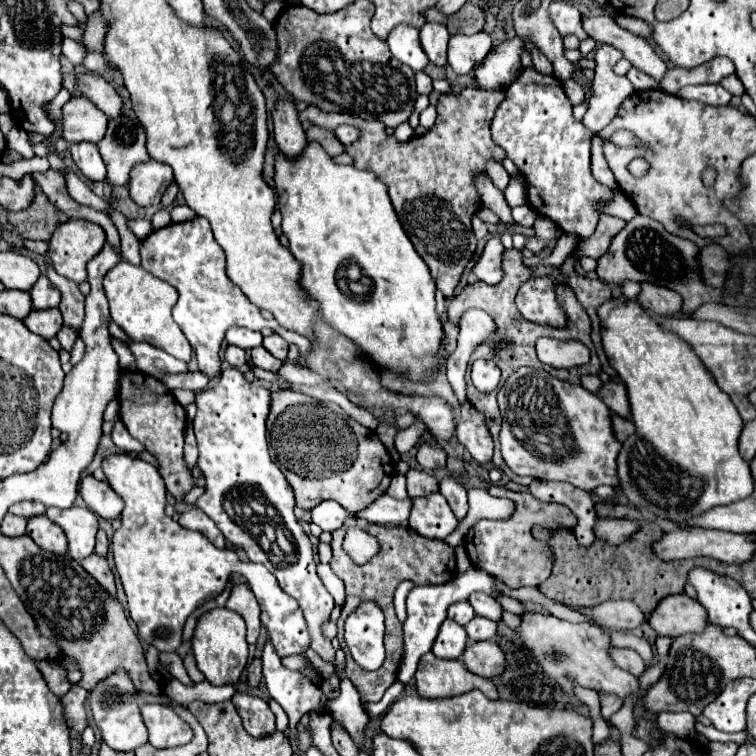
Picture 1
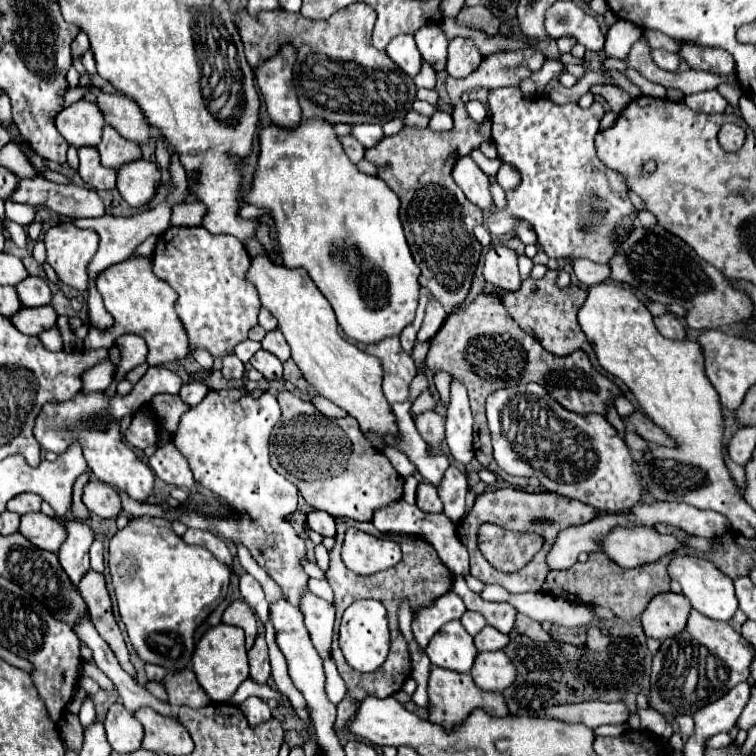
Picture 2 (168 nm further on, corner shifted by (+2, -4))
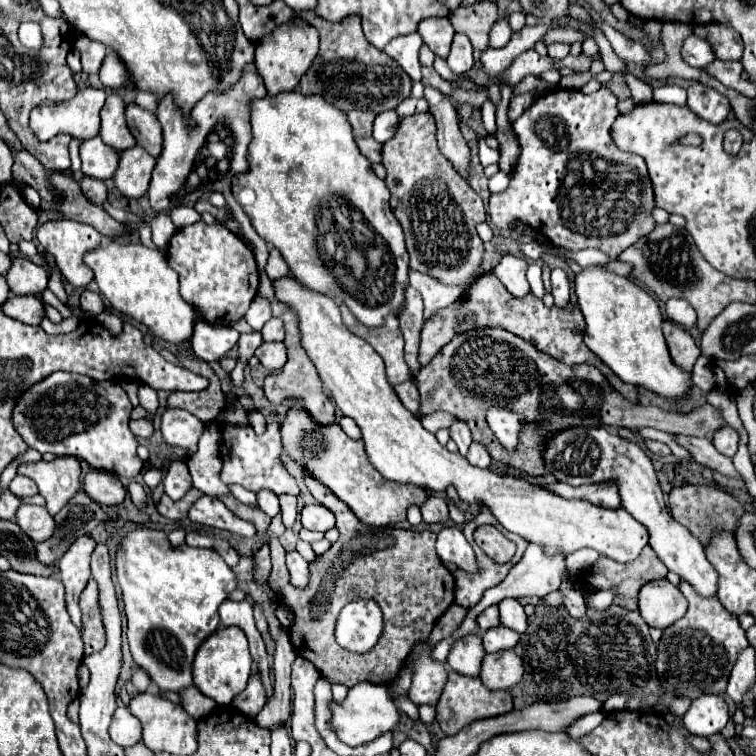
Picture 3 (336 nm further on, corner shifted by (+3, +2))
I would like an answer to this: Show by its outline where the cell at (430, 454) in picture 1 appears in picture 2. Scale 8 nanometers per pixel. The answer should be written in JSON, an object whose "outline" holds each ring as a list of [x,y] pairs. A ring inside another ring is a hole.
{"outline":[[[424,412],[414,420],[420,436],[430,450],[436,450],[444,442],[444,418],[436,412]]]}

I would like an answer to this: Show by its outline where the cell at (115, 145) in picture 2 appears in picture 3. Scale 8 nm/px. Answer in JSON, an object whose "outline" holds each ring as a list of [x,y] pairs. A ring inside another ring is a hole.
{"outline":[[[109,94],[101,110],[101,130],[99,136],[105,144],[113,146],[117,152],[135,146],[135,138],[125,122],[125,100],[119,94]]]}

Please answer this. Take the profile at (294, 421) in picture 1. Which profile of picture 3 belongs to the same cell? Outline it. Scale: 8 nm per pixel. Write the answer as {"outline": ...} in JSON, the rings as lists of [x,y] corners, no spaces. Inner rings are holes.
{"outline":[[[293,408],[281,426],[281,438],[285,452],[303,468],[307,468],[319,482],[323,482],[337,498],[341,498],[355,516],[369,526],[389,526],[405,522],[409,506],[421,506],[429,494],[417,490],[417,486],[397,486],[383,478],[367,460],[365,444],[361,440],[351,440],[341,426],[319,426],[307,416],[303,408]]]}

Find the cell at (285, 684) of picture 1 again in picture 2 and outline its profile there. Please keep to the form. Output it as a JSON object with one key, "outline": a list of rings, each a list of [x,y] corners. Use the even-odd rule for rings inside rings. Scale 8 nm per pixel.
{"outline":[[[250,574],[240,577],[239,589],[243,600],[256,611],[256,614],[265,625],[268,619],[268,603],[260,583]]]}

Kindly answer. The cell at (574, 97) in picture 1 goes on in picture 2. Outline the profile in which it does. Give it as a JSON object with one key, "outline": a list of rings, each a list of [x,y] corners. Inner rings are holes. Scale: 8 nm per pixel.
{"outline":[[[593,85],[590,90],[593,95],[600,94],[607,100],[610,109],[619,114],[632,101],[632,98],[619,88],[612,85]]]}

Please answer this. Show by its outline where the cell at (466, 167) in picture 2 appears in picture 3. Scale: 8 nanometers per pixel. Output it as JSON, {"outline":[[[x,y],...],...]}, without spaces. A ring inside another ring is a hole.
{"outline":[[[425,86],[425,100],[431,106],[431,114],[437,122],[437,140],[439,150],[449,158],[449,162],[457,168],[457,172],[469,180],[469,146],[459,130],[459,114],[449,96],[439,90]]]}

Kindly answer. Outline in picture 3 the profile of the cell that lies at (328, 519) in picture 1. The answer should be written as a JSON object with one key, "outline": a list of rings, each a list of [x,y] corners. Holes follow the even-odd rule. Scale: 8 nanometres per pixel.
{"outline":[[[309,504],[301,510],[301,524],[307,530],[327,532],[329,528],[335,528],[335,516],[323,504]]]}

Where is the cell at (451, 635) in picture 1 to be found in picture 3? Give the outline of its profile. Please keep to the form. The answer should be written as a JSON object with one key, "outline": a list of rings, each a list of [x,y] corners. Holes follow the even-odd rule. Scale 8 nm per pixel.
{"outline":[[[469,636],[463,638],[461,642],[455,642],[453,654],[449,654],[447,664],[465,676],[479,676],[481,672],[481,662],[485,656],[485,648],[479,636]]]}

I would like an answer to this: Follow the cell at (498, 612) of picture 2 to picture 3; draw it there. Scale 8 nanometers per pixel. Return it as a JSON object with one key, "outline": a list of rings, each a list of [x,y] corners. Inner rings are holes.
{"outline":[[[507,598],[505,602],[499,604],[499,612],[501,612],[501,624],[503,626],[513,628],[519,634],[523,634],[527,630],[527,614],[525,614],[521,602]]]}

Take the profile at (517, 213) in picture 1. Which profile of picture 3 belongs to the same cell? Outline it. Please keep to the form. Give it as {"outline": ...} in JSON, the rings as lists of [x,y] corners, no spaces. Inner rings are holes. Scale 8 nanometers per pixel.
{"outline":[[[477,135],[476,140],[479,140],[479,158],[481,158],[481,166],[489,166],[494,163],[499,163],[499,150],[491,150],[491,148],[487,148],[483,135]]]}

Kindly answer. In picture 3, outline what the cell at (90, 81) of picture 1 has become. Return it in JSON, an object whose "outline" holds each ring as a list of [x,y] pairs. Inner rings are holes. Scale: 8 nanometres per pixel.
{"outline":[[[129,104],[125,116],[131,134],[137,138],[137,144],[145,148],[153,158],[159,158],[163,150],[163,132],[159,120],[137,104]]]}

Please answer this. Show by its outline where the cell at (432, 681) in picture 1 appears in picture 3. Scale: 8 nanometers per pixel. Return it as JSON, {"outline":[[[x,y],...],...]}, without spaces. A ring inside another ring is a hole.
{"outline":[[[451,670],[449,680],[445,684],[445,690],[443,690],[439,704],[437,704],[437,722],[445,734],[453,736],[469,722],[493,718],[499,714],[507,714],[511,710],[513,710],[513,700],[511,700],[509,692],[491,692],[481,684],[479,678],[469,678],[469,676],[463,676],[463,674],[457,674]]]}

